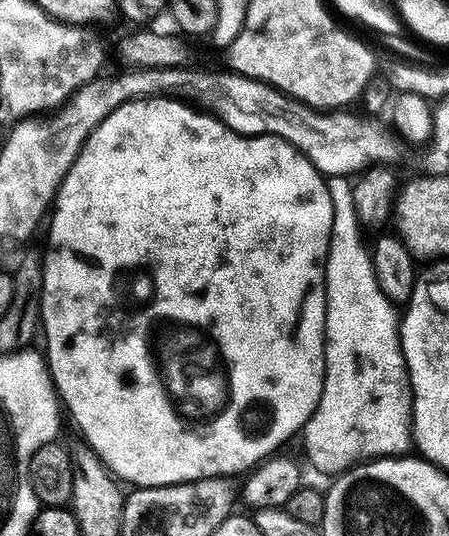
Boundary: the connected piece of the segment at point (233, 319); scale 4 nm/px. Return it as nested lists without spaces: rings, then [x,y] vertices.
[[[148,96],[148,97],[146,97],[146,98],[144,98],[144,99],[141,99],[141,100],[130,100],[130,101],[129,101],[129,102],[125,102],[125,103],[124,103],[124,104],[122,104],[122,105],[121,105],[121,106],[117,106],[117,110],[113,110],[113,111],[112,111],[112,112],[110,112],[110,114],[109,114],[109,115],[108,115],[108,116],[107,116],[107,117],[106,117],[106,118],[105,118],[105,119],[104,119],[104,120],[103,120],[103,121],[101,121],[101,123],[99,123],[99,124],[98,124],[98,126],[97,126],[97,127],[95,127],[95,128],[94,128],[94,130],[93,130],[93,131],[91,131],[91,133],[90,133],[90,134],[89,134],[89,138],[88,138],[88,139],[87,139],[87,141],[85,141],[85,143],[83,143],[83,145],[82,145],[82,146],[81,146],[81,150],[80,150],[80,151],[79,151],[79,153],[78,153],[78,154],[77,154],[77,158],[76,158],[76,159],[75,159],[75,161],[74,161],[74,162],[73,162],[73,166],[72,166],[72,167],[71,167],[71,169],[70,169],[70,170],[69,170],[69,174],[65,174],[65,178],[64,178],[64,179],[63,179],[63,181],[62,181],[62,182],[61,182],[61,186],[60,186],[60,187],[59,187],[59,193],[58,193],[58,194],[57,194],[57,195],[55,195],[55,199],[54,199],[54,201],[53,201],[53,208],[54,208],[54,211],[52,211],[52,212],[51,212],[51,213],[50,213],[50,216],[49,216],[49,224],[50,224],[50,220],[51,220],[51,229],[49,229],[49,230],[48,230],[48,232],[47,232],[47,253],[45,253],[45,254],[44,254],[44,256],[41,256],[41,263],[42,263],[42,265],[43,265],[43,283],[42,283],[42,285],[41,285],[41,291],[40,291],[40,292],[39,292],[39,293],[38,293],[38,296],[39,296],[39,295],[40,295],[40,296],[39,296],[39,312],[40,312],[40,314],[41,314],[41,315],[43,315],[43,332],[44,332],[44,334],[45,334],[45,335],[47,335],[47,348],[46,348],[46,347],[45,347],[45,359],[46,359],[46,361],[47,361],[47,369],[49,369],[49,370],[50,370],[50,372],[51,372],[51,381],[53,381],[53,383],[54,383],[54,384],[55,384],[55,390],[56,390],[56,393],[57,393],[57,395],[58,395],[58,397],[59,397],[59,399],[60,399],[60,401],[61,401],[61,404],[62,404],[62,407],[63,407],[63,408],[64,408],[64,409],[66,409],[66,411],[67,411],[67,408],[68,408],[68,410],[69,410],[69,411],[71,411],[71,416],[72,416],[72,418],[73,418],[73,419],[75,419],[75,424],[76,424],[76,426],[77,426],[77,427],[79,427],[79,432],[80,432],[80,434],[81,434],[81,435],[83,435],[83,436],[80,436],[80,437],[82,437],[82,439],[83,439],[83,440],[84,440],[84,441],[85,441],[85,442],[86,442],[86,443],[87,443],[87,445],[89,445],[89,447],[90,447],[90,448],[92,448],[92,450],[94,450],[94,451],[95,451],[95,453],[97,453],[97,454],[98,454],[98,455],[99,455],[99,461],[101,461],[101,463],[102,463],[102,464],[103,464],[103,465],[105,465],[105,467],[106,467],[106,468],[107,468],[107,470],[108,470],[108,472],[110,472],[110,473],[111,473],[111,475],[112,475],[112,476],[114,476],[114,477],[116,477],[116,478],[118,478],[118,479],[119,479],[119,480],[120,480],[120,481],[123,481],[123,482],[126,482],[126,480],[128,480],[128,482],[129,482],[129,483],[131,483],[131,484],[129,484],[129,485],[131,485],[131,486],[138,486],[138,487],[140,487],[140,488],[149,488],[149,487],[165,487],[165,486],[166,486],[166,485],[167,485],[167,484],[177,484],[177,483],[189,483],[189,482],[191,482],[191,481],[195,481],[195,480],[199,480],[199,479],[207,479],[207,478],[209,478],[209,477],[210,477],[210,476],[230,476],[230,477],[232,477],[232,476],[233,476],[233,475],[234,475],[234,474],[238,474],[238,473],[237,473],[237,472],[243,472],[243,471],[244,471],[244,472],[243,472],[243,473],[246,473],[246,472],[247,472],[247,471],[248,471],[248,470],[251,470],[251,469],[254,469],[254,468],[255,468],[255,467],[256,467],[256,465],[258,465],[258,464],[259,464],[259,463],[260,463],[260,462],[263,462],[263,461],[266,461],[266,460],[267,460],[267,459],[268,459],[268,457],[270,457],[270,456],[271,456],[271,455],[272,455],[272,453],[274,453],[274,452],[275,452],[275,451],[276,451],[276,450],[279,450],[279,449],[282,449],[282,448],[279,448],[279,447],[281,447],[281,446],[282,446],[282,444],[283,444],[283,443],[285,443],[285,442],[286,442],[286,440],[287,440],[287,439],[289,439],[289,438],[290,438],[290,436],[291,436],[291,435],[293,435],[293,434],[294,434],[294,432],[295,432],[295,435],[296,435],[296,434],[299,434],[299,433],[302,433],[302,431],[303,431],[303,428],[304,428],[304,426],[305,426],[305,425],[307,425],[307,423],[308,423],[308,422],[309,422],[309,418],[310,418],[310,417],[311,417],[311,415],[312,415],[312,414],[313,414],[313,410],[314,410],[314,409],[315,409],[315,407],[316,407],[316,406],[317,406],[317,402],[318,402],[318,401],[319,401],[319,399],[320,399],[320,398],[321,398],[321,390],[322,390],[322,389],[323,389],[323,379],[324,379],[324,378],[325,378],[325,350],[324,350],[324,349],[323,349],[323,335],[324,335],[324,334],[325,334],[325,310],[326,310],[326,309],[327,309],[327,251],[328,251],[328,250],[329,250],[329,242],[330,242],[330,241],[331,241],[331,231],[332,231],[332,230],[333,230],[333,202],[332,202],[332,201],[331,201],[331,199],[330,199],[330,198],[329,198],[329,190],[328,190],[328,189],[327,189],[327,180],[326,180],[326,179],[325,179],[325,177],[324,177],[324,175],[323,175],[323,173],[321,173],[321,172],[318,172],[318,171],[317,171],[317,170],[316,170],[316,168],[315,168],[315,167],[313,167],[313,165],[311,165],[311,163],[310,163],[310,162],[309,162],[309,158],[305,158],[305,157],[304,157],[304,156],[303,156],[303,155],[302,155],[302,154],[300,154],[300,152],[298,152],[298,150],[297,150],[297,149],[295,149],[295,148],[294,148],[294,146],[292,146],[292,144],[290,144],[290,143],[289,143],[289,142],[285,142],[285,141],[284,141],[284,140],[283,140],[283,139],[281,139],[281,137],[279,137],[279,136],[268,136],[268,135],[266,135],[266,134],[264,134],[264,135],[261,135],[261,136],[249,136],[249,135],[246,135],[246,134],[244,134],[244,133],[242,133],[242,132],[240,132],[240,131],[238,131],[238,130],[236,130],[236,129],[234,129],[234,128],[231,128],[231,127],[230,127],[230,126],[229,126],[229,125],[228,125],[228,124],[223,124],[223,123],[222,123],[222,122],[220,122],[220,121],[219,121],[219,119],[217,119],[217,118],[216,118],[216,117],[215,117],[215,116],[212,116],[212,115],[210,115],[210,114],[208,114],[208,113],[206,113],[206,112],[204,112],[204,111],[202,111],[202,110],[200,110],[200,109],[199,109],[199,108],[198,108],[198,107],[195,107],[195,106],[192,106],[192,105],[191,105],[191,104],[190,104],[190,103],[187,103],[187,102],[184,102],[184,101],[182,101],[182,100],[180,100],[180,99],[178,99],[178,98],[172,98],[172,97],[169,97],[169,96]]]

